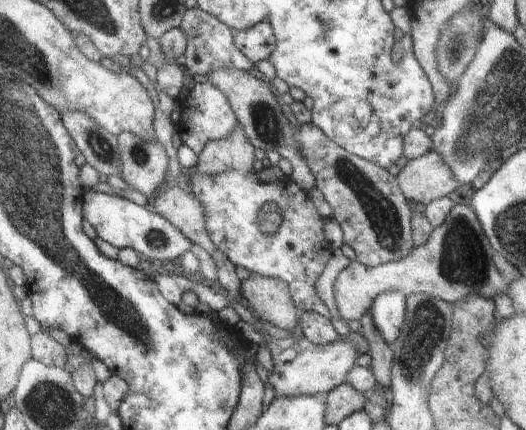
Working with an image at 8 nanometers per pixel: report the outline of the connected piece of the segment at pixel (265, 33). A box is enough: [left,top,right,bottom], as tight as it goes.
[234,21,277,67]

